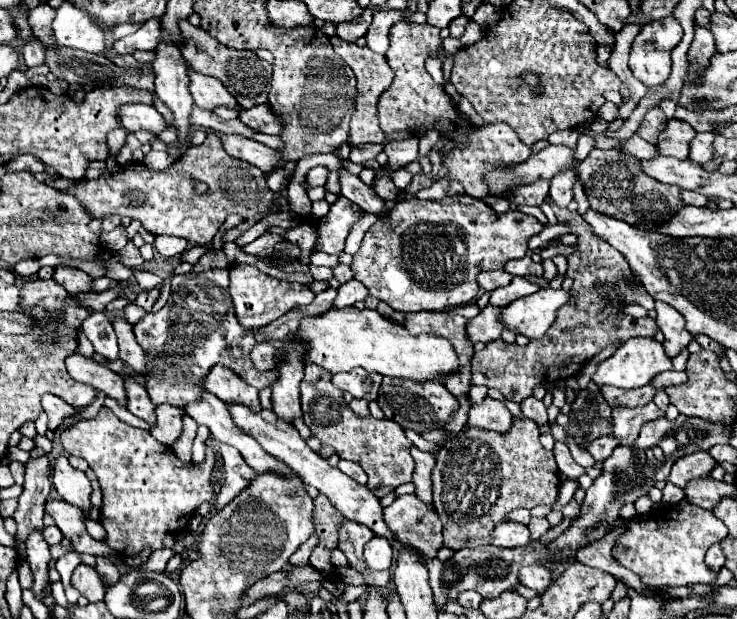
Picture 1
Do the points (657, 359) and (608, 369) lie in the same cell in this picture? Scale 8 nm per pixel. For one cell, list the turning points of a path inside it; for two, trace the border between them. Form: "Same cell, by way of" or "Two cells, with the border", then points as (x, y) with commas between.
Same cell, by way of (651, 369)

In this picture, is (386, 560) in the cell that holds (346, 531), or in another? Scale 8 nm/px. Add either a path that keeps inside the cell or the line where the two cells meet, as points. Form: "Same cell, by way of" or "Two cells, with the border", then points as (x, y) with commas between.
Two cells, with the border (366, 571), (365, 561), (363, 558), (363, 550), (366, 546), (366, 543), (368, 543), (368, 541), (371, 541), (373, 538), (376, 537)

